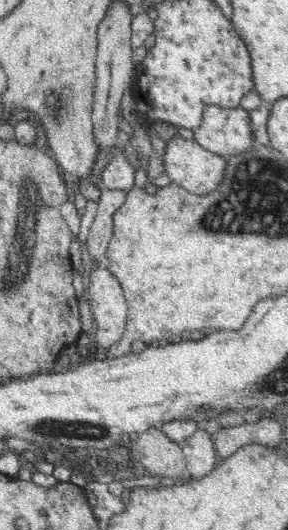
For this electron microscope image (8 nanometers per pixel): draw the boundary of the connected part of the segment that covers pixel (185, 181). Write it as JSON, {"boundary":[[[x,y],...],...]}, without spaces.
{"boundary":[[[179,134],[173,136],[166,144],[166,152],[162,154],[161,163],[164,172],[169,176],[172,183],[180,185],[188,192],[197,193],[201,197],[206,197],[217,189],[217,186],[223,181],[226,170],[226,157],[217,155],[208,149],[205,149],[195,140],[187,140]]]}

